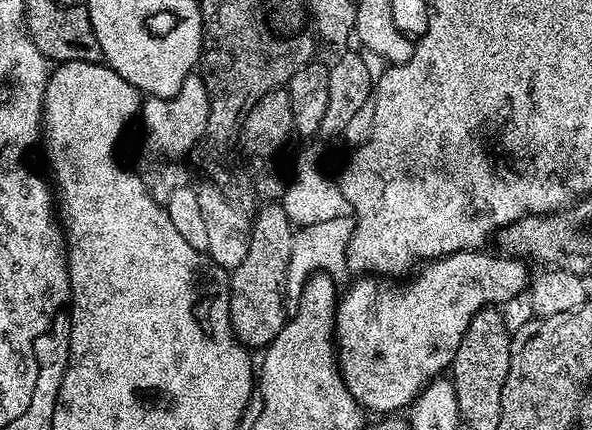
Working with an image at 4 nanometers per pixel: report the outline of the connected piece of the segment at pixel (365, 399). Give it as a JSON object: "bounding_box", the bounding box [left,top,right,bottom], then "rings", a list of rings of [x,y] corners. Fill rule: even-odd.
{"bounding_box":[335,250,531,414],"rings":[[[474,250],[471,252],[456,252],[450,256],[442,256],[440,260],[430,260],[424,265],[425,268],[418,274],[414,280],[406,279],[404,282],[390,282],[385,278],[378,278],[373,274],[365,274],[353,286],[340,297],[338,305],[338,314],[335,318],[335,347],[337,349],[337,362],[341,370],[341,377],[347,386],[347,390],[353,395],[353,399],[361,405],[362,408],[373,414],[397,414],[402,410],[408,409],[416,400],[422,390],[429,385],[432,380],[438,379],[442,375],[441,372],[450,367],[453,363],[453,353],[459,350],[459,342],[463,342],[463,334],[467,334],[467,326],[471,326],[471,318],[475,318],[475,314],[479,310],[490,306],[500,306],[506,304],[511,298],[515,298],[515,294],[526,291],[531,283],[530,265],[524,259],[514,258],[504,254],[496,254],[492,256],[489,250]]]}

